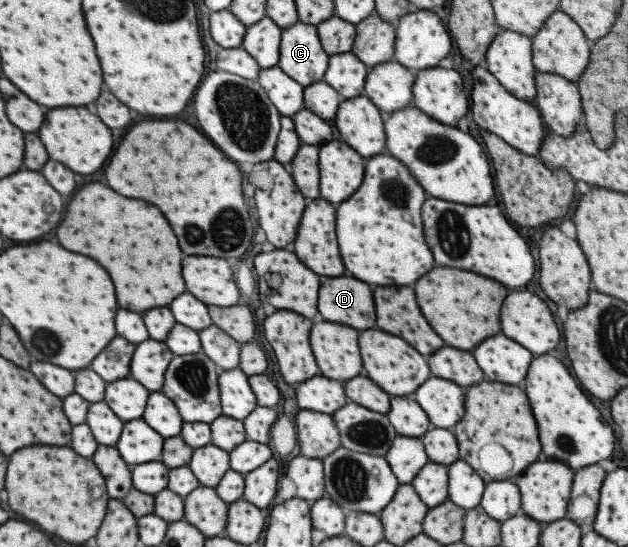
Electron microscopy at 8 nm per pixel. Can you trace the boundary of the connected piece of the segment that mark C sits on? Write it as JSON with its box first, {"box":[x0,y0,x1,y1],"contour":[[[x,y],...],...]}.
{"box":[277,24,328,87],"contour":[[[295,24],[281,30],[277,66],[293,81],[307,87],[322,81],[328,55],[323,51],[315,25]]]}

